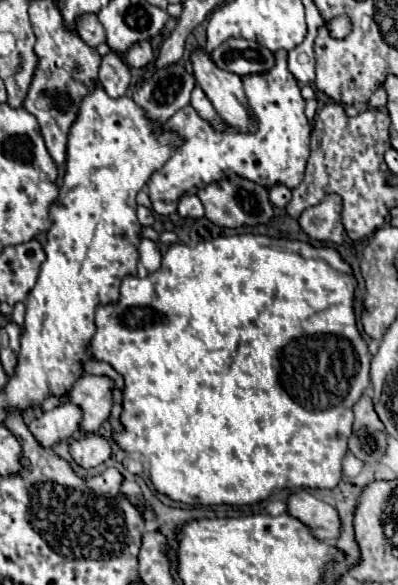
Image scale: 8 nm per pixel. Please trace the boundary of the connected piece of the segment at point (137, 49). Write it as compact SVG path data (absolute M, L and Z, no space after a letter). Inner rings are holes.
M149 41L143 43L135 43L135 47L131 47L131 51L127 51L125 61L129 67L137 67L143 69L145 65L149 65L153 61L153 49Z

